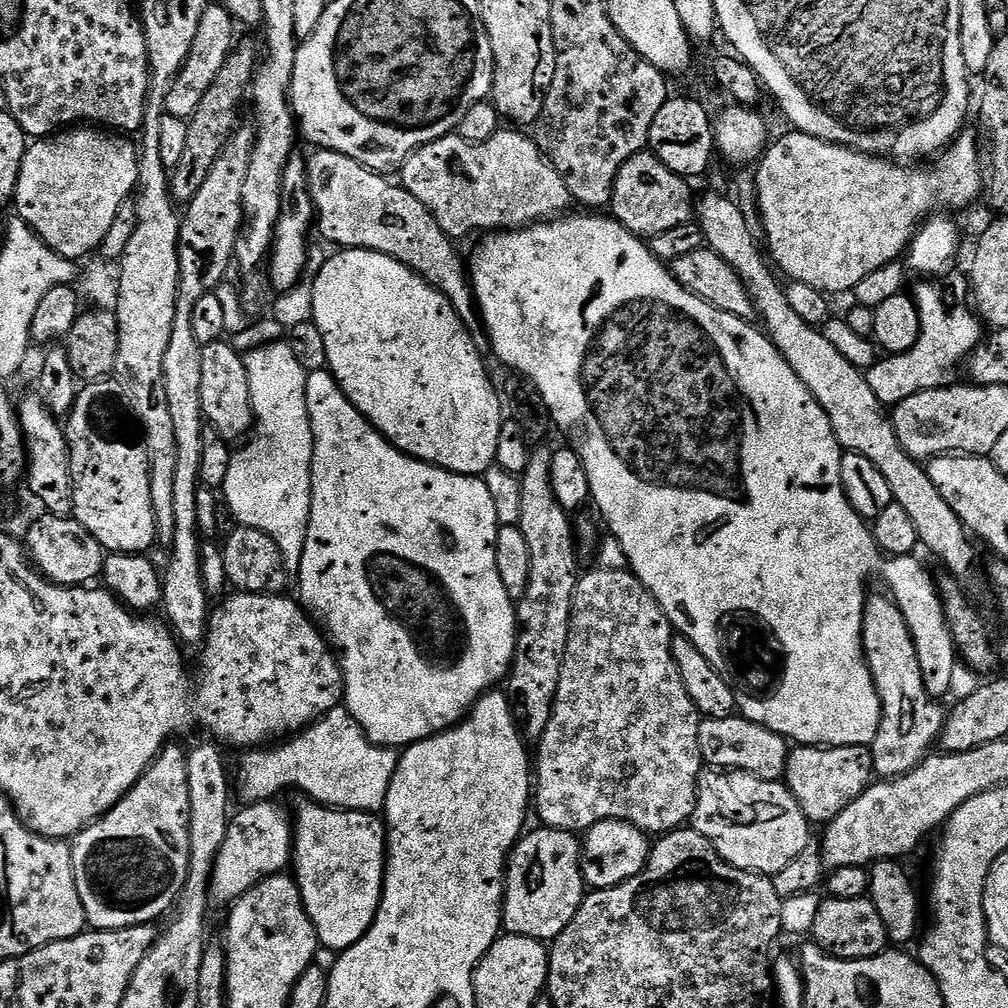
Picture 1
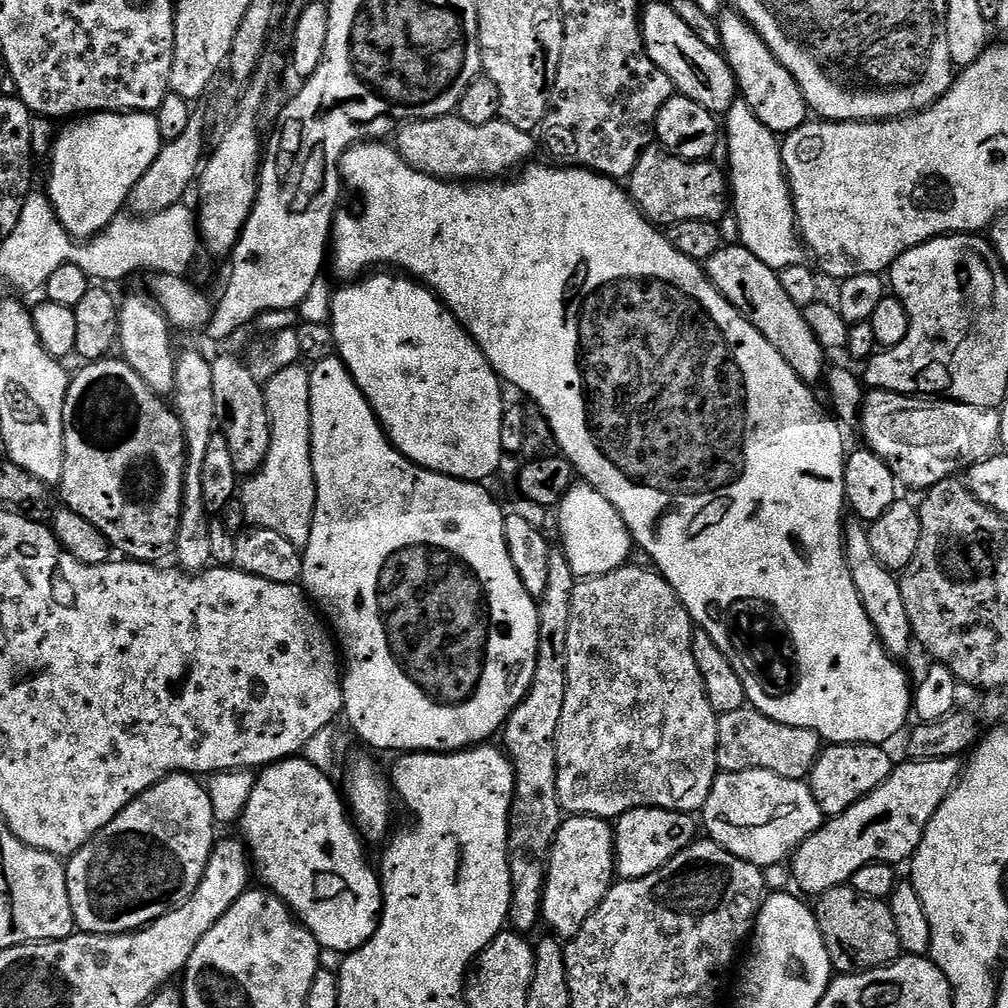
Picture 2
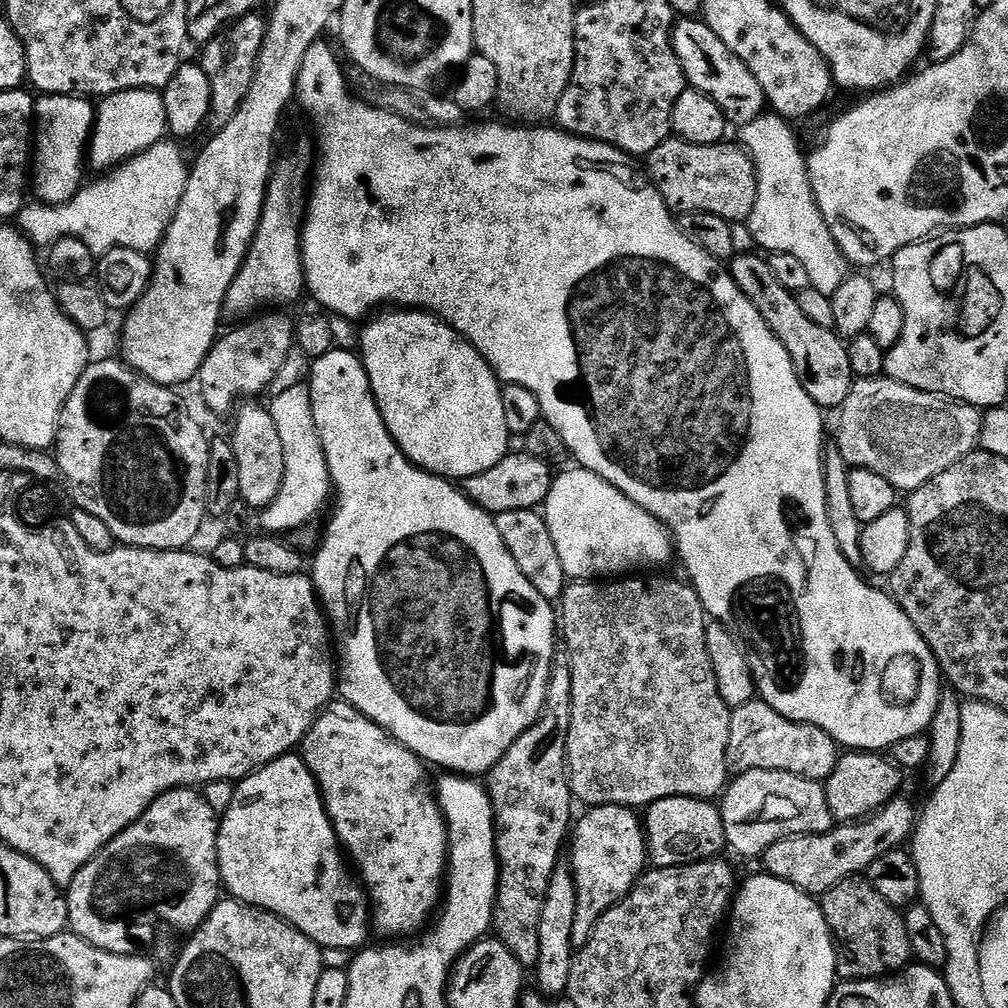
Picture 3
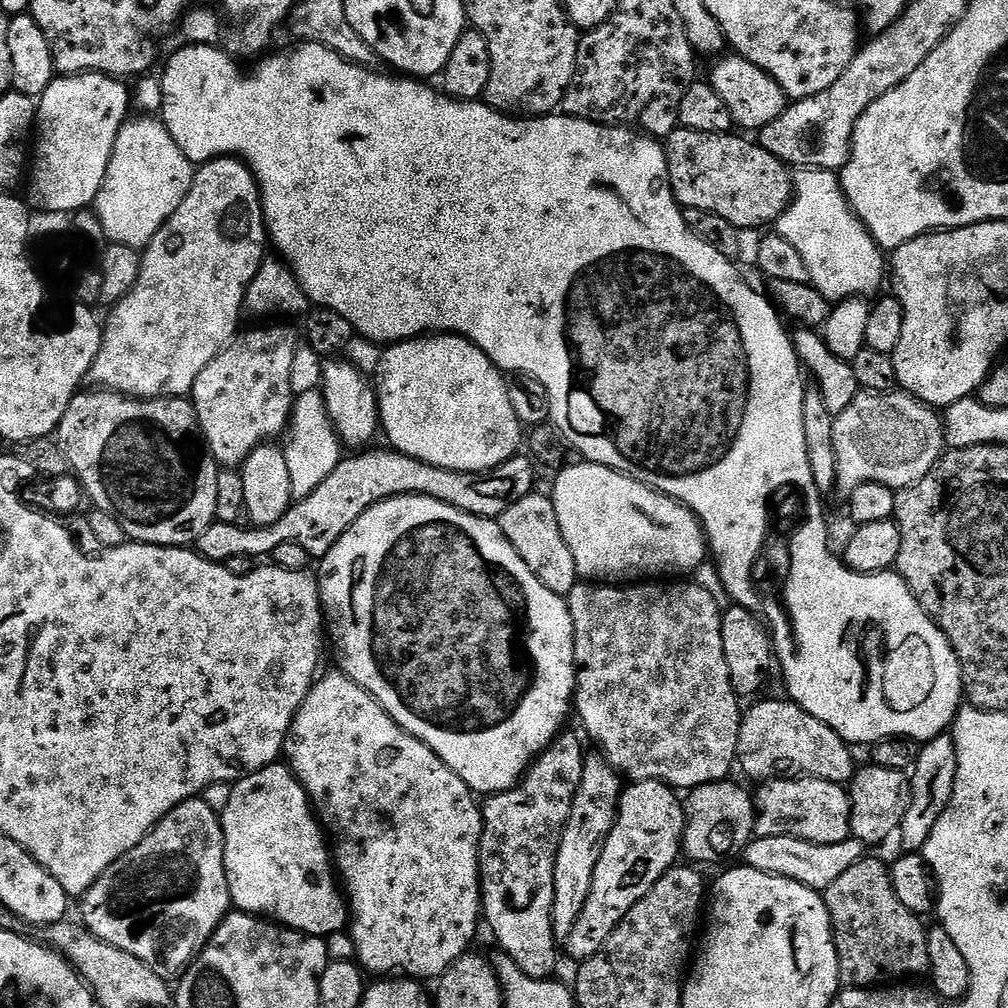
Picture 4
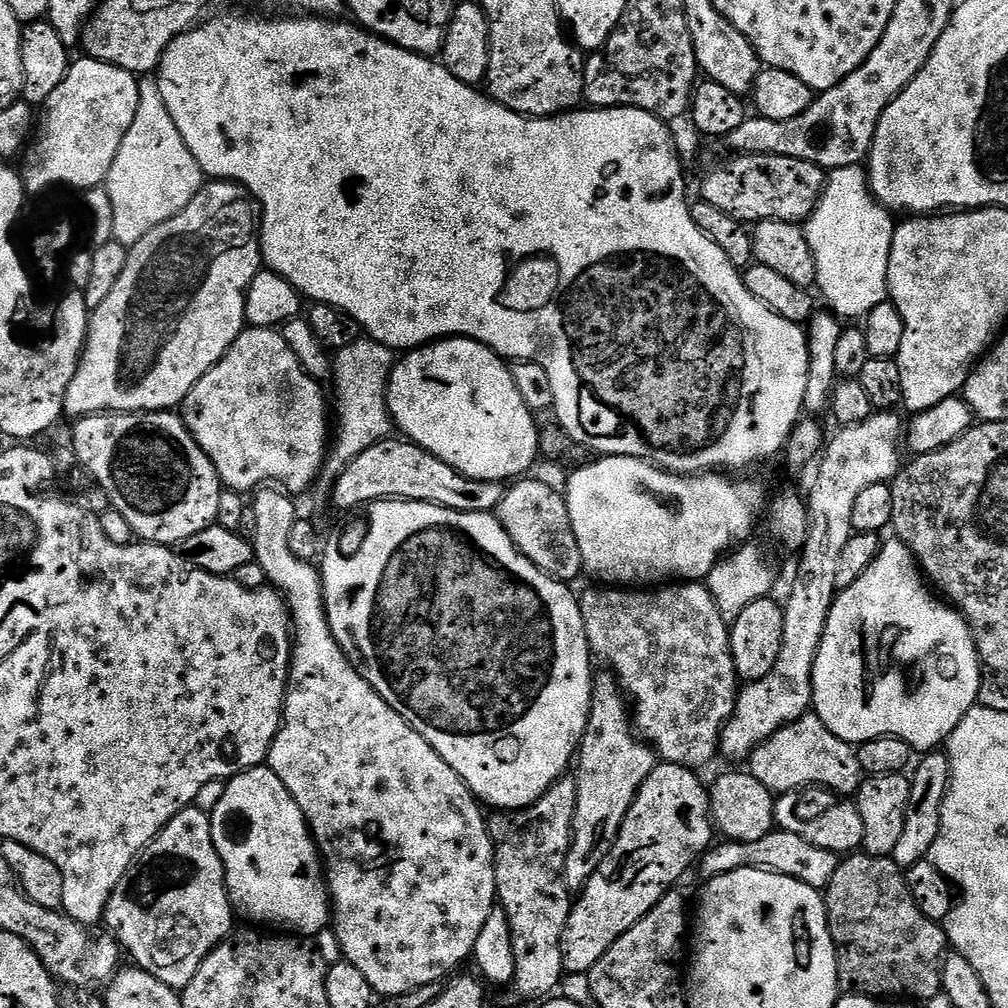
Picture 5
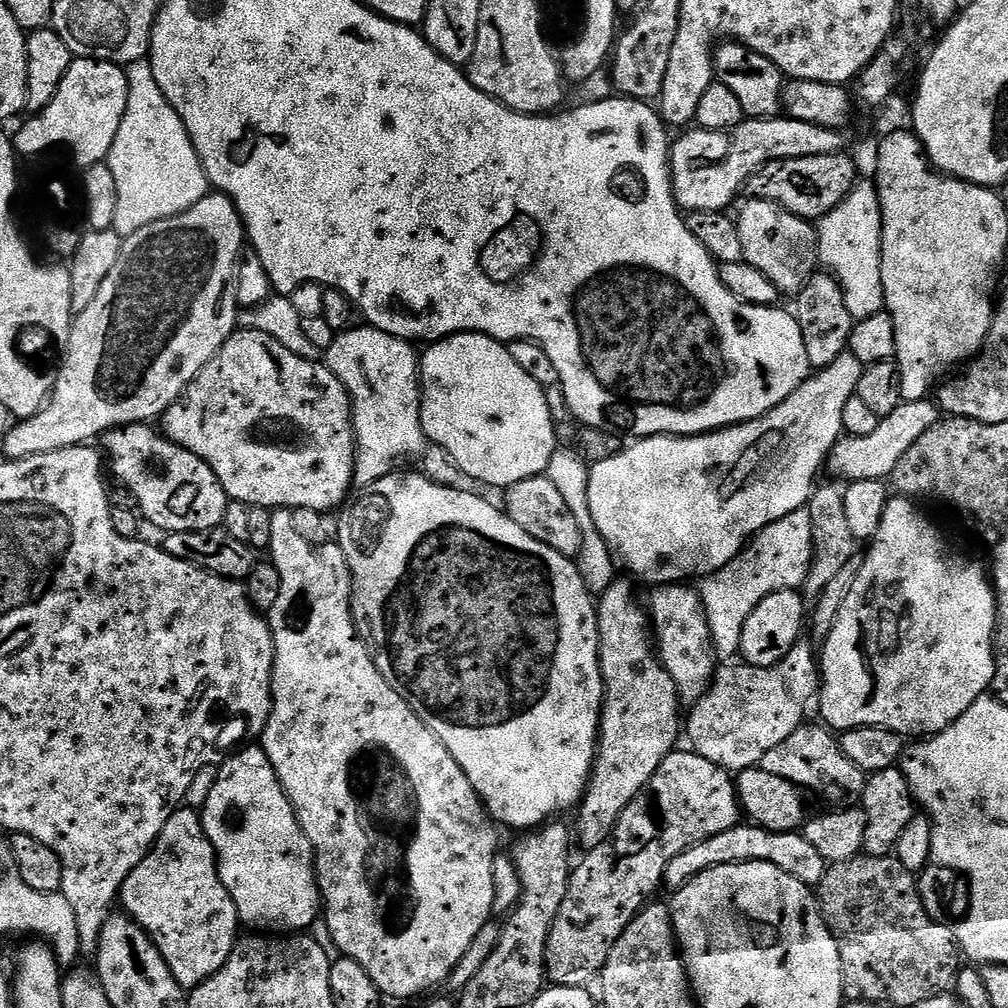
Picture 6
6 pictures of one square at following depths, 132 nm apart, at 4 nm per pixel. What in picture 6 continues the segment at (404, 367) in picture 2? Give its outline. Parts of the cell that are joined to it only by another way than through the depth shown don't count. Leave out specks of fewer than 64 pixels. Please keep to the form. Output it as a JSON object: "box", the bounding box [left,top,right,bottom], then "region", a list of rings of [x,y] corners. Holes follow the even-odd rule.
{"box":[418,332,558,490],"region":[[[460,332],[457,336],[448,336],[445,340],[437,340],[420,356],[420,407],[418,415],[420,424],[424,428],[425,437],[432,440],[469,476],[472,480],[477,480],[480,484],[493,484],[499,490],[507,490],[514,482],[522,482],[526,478],[545,475],[548,471],[550,458],[555,454],[558,441],[556,438],[557,422],[552,419],[550,406],[547,404],[547,391],[514,358],[510,358],[507,347],[501,341],[484,336],[480,332]]]}

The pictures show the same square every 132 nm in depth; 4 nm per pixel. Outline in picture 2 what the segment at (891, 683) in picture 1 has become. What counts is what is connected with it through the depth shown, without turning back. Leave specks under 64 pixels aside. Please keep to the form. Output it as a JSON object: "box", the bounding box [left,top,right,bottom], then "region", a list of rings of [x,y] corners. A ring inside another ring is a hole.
{"box":[844,515,914,658],"region":[[[849,515],[844,522],[844,557],[850,570],[850,578],[854,581],[854,590],[858,590],[858,598],[870,618],[876,631],[876,637],[888,651],[889,656],[901,658],[914,648],[914,637],[910,618],[906,614],[906,602],[902,602],[902,590],[897,573],[892,572],[874,554],[870,546],[869,525],[859,516]]]}

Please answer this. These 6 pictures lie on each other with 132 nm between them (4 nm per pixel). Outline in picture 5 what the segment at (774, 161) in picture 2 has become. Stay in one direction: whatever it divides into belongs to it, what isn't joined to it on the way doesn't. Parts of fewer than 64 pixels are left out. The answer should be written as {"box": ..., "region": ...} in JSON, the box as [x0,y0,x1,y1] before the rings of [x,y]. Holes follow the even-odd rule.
{"box":[803,165,896,322],"region":[[[861,165],[842,166],[827,173],[824,193],[803,230],[814,254],[815,287],[820,288],[829,304],[825,305],[835,315],[856,322],[889,299],[890,246],[896,226],[893,213],[872,195],[867,171]]]}

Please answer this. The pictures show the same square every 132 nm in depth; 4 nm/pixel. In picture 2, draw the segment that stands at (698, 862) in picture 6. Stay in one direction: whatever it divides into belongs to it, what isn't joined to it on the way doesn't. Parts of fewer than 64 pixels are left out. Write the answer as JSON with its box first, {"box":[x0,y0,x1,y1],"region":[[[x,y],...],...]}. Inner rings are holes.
{"box":[790,756,962,898],"region":[[[955,756],[941,760],[909,759],[907,763],[897,763],[892,769],[892,776],[886,778],[886,782],[878,786],[878,790],[866,794],[866,798],[850,806],[850,810],[846,810],[841,816],[831,817],[820,825],[817,832],[810,834],[810,838],[806,838],[797,846],[790,857],[790,865],[792,864],[792,876],[796,879],[797,886],[801,888],[799,891],[805,897],[818,898],[823,892],[845,887],[852,876],[858,874],[858,870],[862,870],[862,866],[871,864],[900,866],[903,860],[904,863],[911,861],[912,855],[922,842],[922,834],[926,834],[930,818],[934,818],[938,806],[942,806],[942,802],[950,795],[957,780],[961,779],[962,764]]]}

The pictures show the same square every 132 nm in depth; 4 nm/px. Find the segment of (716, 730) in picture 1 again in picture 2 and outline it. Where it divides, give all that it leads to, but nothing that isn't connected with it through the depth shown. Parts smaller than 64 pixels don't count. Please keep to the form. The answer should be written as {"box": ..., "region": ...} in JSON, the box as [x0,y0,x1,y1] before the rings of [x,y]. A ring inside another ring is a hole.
{"box":[716,706,822,781],"region":[[[751,706],[719,717],[716,763],[720,772],[745,772],[751,768],[770,770],[782,778],[807,781],[822,751],[820,735],[809,728],[774,722]]]}

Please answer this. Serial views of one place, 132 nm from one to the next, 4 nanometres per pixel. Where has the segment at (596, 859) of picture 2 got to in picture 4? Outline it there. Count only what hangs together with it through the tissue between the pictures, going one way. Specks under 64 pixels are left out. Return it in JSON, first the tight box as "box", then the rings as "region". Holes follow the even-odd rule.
{"box":[566,780,686,962],"region":[[[638,780],[621,791],[616,825],[608,835],[602,858],[598,858],[590,898],[586,898],[582,918],[578,918],[566,942],[566,952],[568,948],[576,962],[589,960],[598,954],[624,915],[650,894],[653,886],[679,861],[676,859],[681,859],[686,808],[681,797],[679,800],[676,796],[679,795],[671,786],[657,780]]]}

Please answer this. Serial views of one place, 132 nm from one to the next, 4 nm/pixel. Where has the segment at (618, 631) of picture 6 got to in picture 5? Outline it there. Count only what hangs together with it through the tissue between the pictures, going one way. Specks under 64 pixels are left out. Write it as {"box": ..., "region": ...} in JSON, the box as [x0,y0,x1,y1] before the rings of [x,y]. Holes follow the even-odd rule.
{"box":[564,671,658,894],"region":[[[600,671],[595,675],[592,683],[592,701],[590,714],[586,722],[584,736],[580,740],[578,755],[574,760],[574,775],[578,786],[578,806],[572,819],[572,845],[566,854],[564,863],[564,881],[568,891],[573,894],[583,892],[586,882],[602,866],[602,858],[610,854],[618,834],[622,830],[622,822],[646,778],[650,778],[656,769],[658,757],[651,744],[645,742],[638,735],[633,717],[630,715],[630,704],[622,691],[614,672]]]}

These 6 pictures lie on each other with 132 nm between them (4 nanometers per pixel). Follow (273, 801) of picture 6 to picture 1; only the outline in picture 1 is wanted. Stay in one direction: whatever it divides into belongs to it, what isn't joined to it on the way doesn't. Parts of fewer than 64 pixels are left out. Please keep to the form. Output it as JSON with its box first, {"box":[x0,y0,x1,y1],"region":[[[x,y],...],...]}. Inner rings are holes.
{"box":[294,802,388,954],"region":[[[303,802],[294,808],[294,879],[296,885],[300,888],[302,902],[310,922],[314,926],[316,936],[320,939],[321,945],[326,948],[332,948],[338,954],[345,948],[354,946],[370,930],[370,926],[376,917],[376,911],[380,909],[380,896],[384,892],[384,862],[388,851],[388,837],[386,835],[386,825],[379,815],[371,812],[346,812],[335,808],[325,808],[323,804],[315,802]]]}

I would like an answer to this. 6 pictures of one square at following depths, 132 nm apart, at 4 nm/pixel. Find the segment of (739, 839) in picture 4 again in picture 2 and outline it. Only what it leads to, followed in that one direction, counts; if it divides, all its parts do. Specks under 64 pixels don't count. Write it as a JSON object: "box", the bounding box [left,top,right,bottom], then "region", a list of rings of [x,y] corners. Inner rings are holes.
{"box":[614,808,698,880],"region":[[[635,808],[617,816],[614,821],[616,842],[616,876],[622,880],[646,878],[654,870],[662,870],[670,858],[674,858],[698,836],[698,824],[687,812],[662,810],[661,808]]]}

